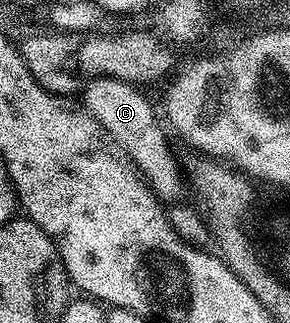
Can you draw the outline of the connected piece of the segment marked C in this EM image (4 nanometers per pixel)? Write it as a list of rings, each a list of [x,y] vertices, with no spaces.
[[[98,77],[97,80],[88,81],[82,86],[82,93],[83,108],[91,113],[93,119],[97,119],[103,130],[115,140],[115,144],[139,170],[139,174],[154,191],[155,196],[164,203],[182,202],[183,189],[185,193],[185,173],[181,168],[181,161],[175,158],[174,151],[167,146],[168,130],[160,114],[159,117],[155,114],[154,107],[143,95],[144,90],[121,79]]]

